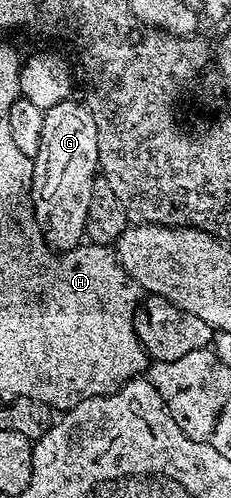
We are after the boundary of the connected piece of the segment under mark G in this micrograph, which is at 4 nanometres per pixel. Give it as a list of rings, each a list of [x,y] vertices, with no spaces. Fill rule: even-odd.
[[[68,99],[45,110],[43,126],[39,129],[39,150],[33,153],[33,211],[43,238],[55,251],[75,249],[84,244],[89,198],[93,196],[93,183],[99,173],[97,123],[93,123],[89,107],[82,100],[75,100]]]

